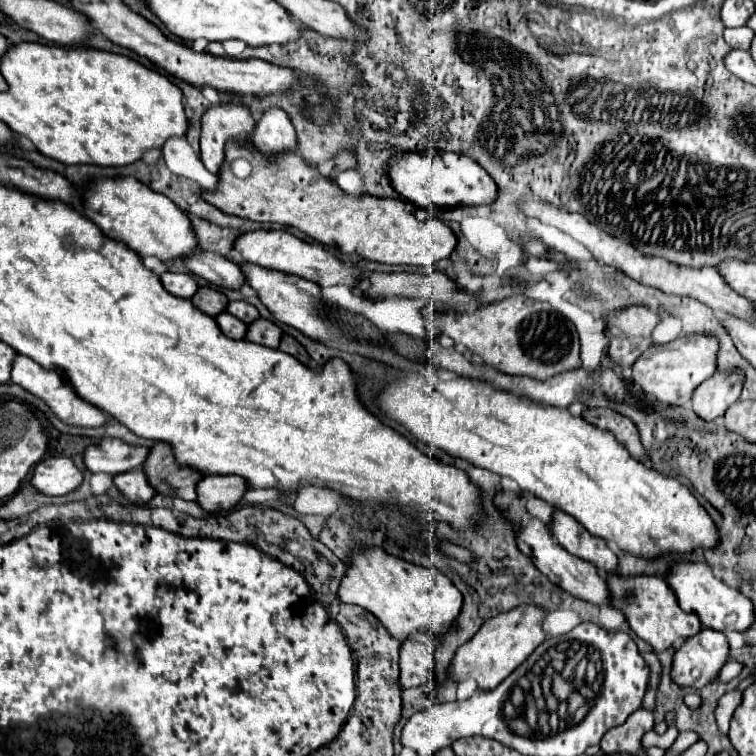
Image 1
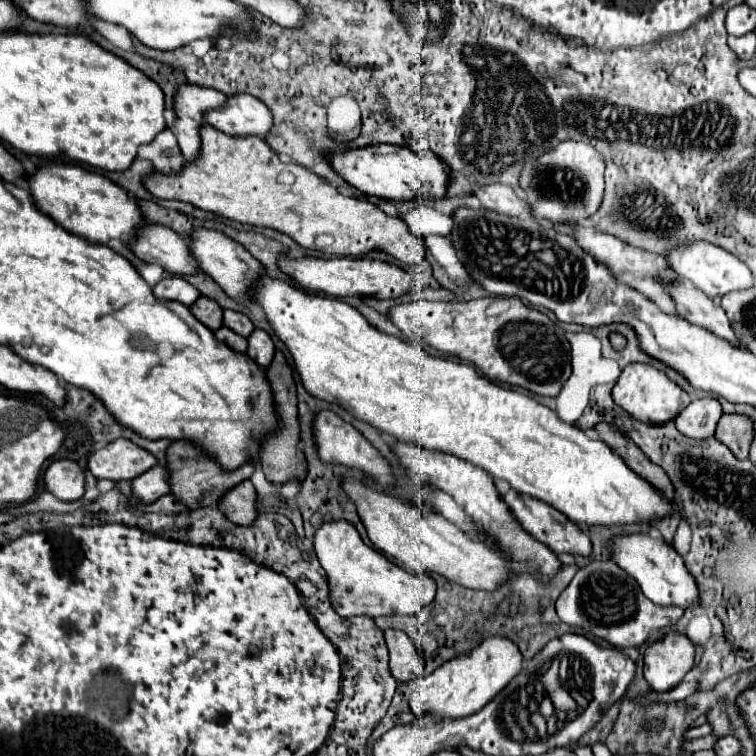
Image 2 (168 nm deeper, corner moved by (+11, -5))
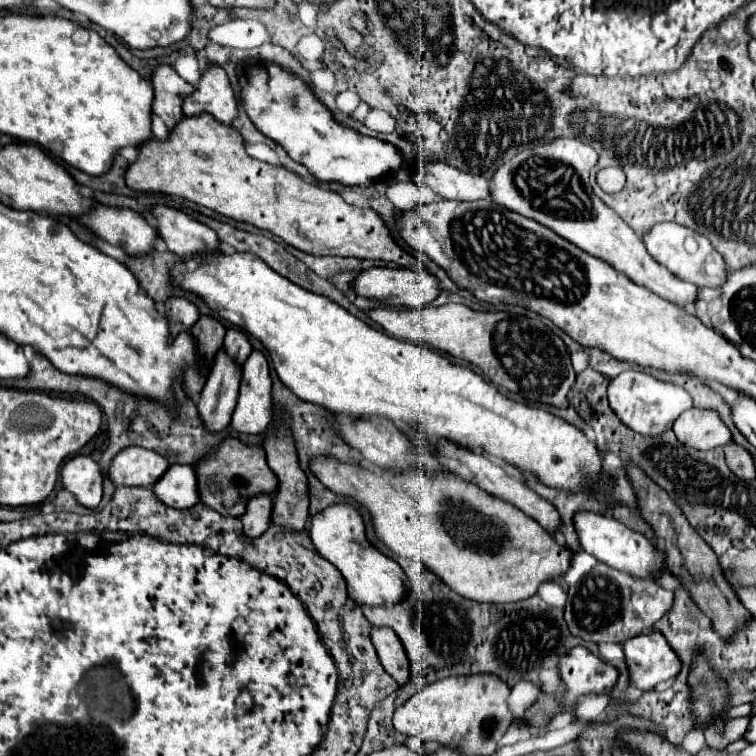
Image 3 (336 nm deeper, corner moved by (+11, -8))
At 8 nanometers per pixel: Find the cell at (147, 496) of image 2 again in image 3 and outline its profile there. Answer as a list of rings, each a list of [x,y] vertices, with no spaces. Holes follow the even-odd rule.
[[[172,465],[154,485],[154,493],[174,509],[190,509],[196,505],[200,493],[196,493],[196,473],[192,473],[192,465]]]

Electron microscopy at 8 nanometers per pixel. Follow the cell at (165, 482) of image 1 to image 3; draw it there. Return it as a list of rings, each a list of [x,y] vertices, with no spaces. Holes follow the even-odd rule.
[[[236,437],[226,439],[214,453],[210,453],[206,459],[202,459],[196,465],[198,475],[198,489],[200,499],[208,507],[216,509],[222,515],[228,517],[240,517],[246,513],[246,505],[252,497],[262,493],[276,493],[278,481],[272,469],[266,463],[266,453],[262,447],[246,445]]]

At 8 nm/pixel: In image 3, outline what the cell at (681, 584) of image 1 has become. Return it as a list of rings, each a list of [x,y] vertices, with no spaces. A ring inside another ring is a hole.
[[[578,511],[574,513],[574,529],[580,539],[580,547],[594,555],[598,561],[614,567],[618,571],[630,573],[632,577],[648,579],[650,573],[662,569],[662,555],[654,549],[654,545],[640,533],[628,529],[624,523],[604,517],[594,511]]]

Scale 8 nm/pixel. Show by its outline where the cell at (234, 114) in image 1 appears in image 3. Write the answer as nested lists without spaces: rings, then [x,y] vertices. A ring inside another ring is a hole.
[[[162,63],[152,69],[150,77],[152,89],[154,89],[154,101],[152,111],[166,123],[168,129],[172,129],[178,119],[182,117],[182,99],[194,91],[194,85],[186,83],[170,65]]]

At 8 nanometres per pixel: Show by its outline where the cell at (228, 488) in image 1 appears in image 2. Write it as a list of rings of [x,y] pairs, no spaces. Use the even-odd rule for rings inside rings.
[[[244,480],[240,484],[236,484],[228,494],[224,494],[224,498],[218,502],[218,508],[232,518],[232,522],[236,524],[248,524],[256,518],[256,490],[252,486],[250,480]]]

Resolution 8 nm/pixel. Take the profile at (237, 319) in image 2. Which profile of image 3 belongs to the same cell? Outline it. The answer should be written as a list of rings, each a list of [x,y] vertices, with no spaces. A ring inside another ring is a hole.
[[[228,329],[226,339],[224,339],[224,351],[228,353],[228,357],[232,357],[242,367],[244,365],[242,361],[248,359],[248,355],[252,353],[252,347],[250,347],[248,337],[242,331]]]

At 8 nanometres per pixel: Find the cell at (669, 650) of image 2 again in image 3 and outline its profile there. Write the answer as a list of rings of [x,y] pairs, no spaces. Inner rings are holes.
[[[658,629],[630,637],[622,643],[622,647],[632,687],[648,691],[658,683],[676,677],[680,671],[680,659]]]

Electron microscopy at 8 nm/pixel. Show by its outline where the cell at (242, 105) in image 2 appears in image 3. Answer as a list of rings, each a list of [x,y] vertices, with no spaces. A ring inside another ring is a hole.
[[[208,65],[202,73],[196,93],[192,97],[184,97],[184,115],[210,113],[220,123],[232,123],[238,113],[238,101],[226,77],[226,71],[220,65]]]

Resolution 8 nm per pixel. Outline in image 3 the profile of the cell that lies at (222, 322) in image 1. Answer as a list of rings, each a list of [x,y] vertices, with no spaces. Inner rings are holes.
[[[222,349],[216,355],[214,367],[198,401],[200,419],[204,421],[204,429],[210,429],[210,433],[220,433],[230,425],[230,417],[238,399],[240,375],[242,369]]]

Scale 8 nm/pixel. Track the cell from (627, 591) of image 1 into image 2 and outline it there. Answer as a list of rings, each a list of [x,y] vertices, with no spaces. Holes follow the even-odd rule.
[[[590,562],[586,568],[580,568],[568,588],[556,600],[556,612],[562,622],[580,626],[586,632],[592,632],[598,638],[604,638],[616,648],[634,648],[642,646],[652,630],[674,626],[684,610],[676,606],[656,606],[644,598],[636,580],[624,574],[616,562]]]

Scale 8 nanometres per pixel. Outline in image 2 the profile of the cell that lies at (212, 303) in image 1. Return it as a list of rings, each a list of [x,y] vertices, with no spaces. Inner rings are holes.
[[[200,296],[192,306],[192,314],[210,330],[218,330],[222,326],[222,308],[218,306],[216,300],[210,300],[206,296]]]

